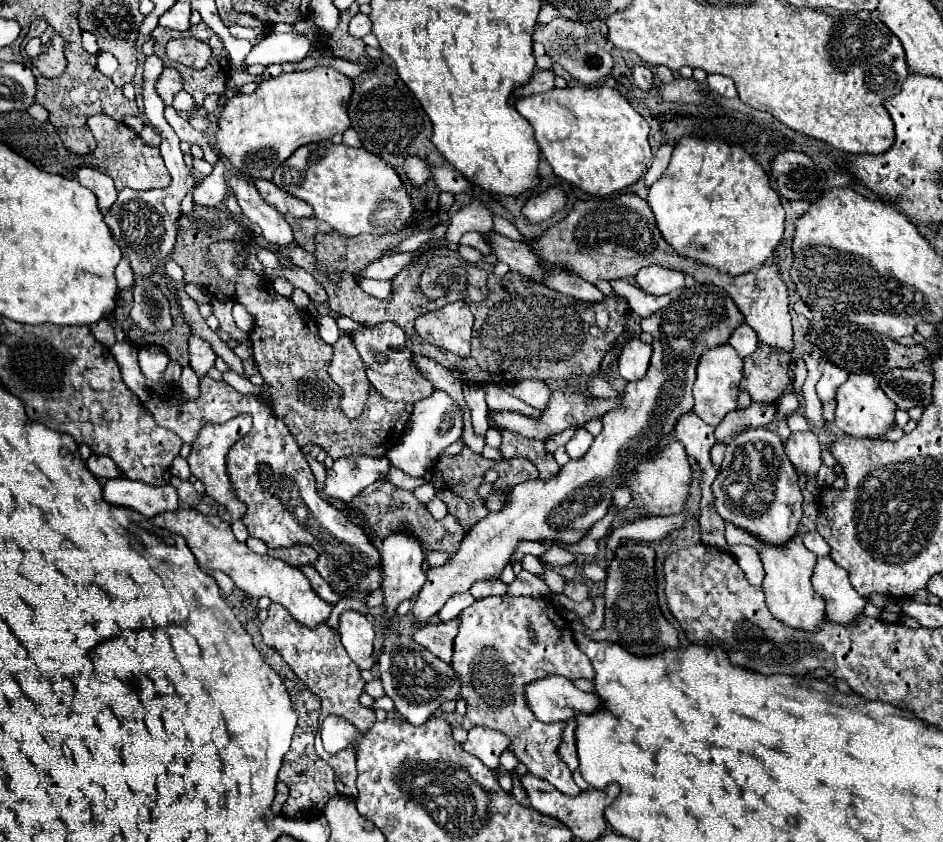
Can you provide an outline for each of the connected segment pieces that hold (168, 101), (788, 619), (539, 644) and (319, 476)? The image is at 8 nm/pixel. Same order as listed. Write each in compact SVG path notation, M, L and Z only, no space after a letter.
M164 68L162 76L156 80L156 92L162 98L165 106L172 106L174 96L182 90L182 76L174 68Z
M726 522L726 542L730 546L748 544L758 550L764 572L766 572L764 582L762 582L762 590L766 594L766 606L778 620L782 620L784 624L788 624L792 628L802 628L802 630L810 630L810 632L814 632L818 628L818 624L826 616L824 616L824 600L814 592L812 582L810 582L814 564L816 564L816 554L812 554L802 544L802 538L798 534L794 538L790 538L790 542L786 542L784 546L774 546L774 544L766 544L764 540L756 538L754 534L746 532L744 528L738 528L738 526Z
M508 594L476 600L472 606L468 606L468 610L462 610L458 618L460 618L460 626L454 638L454 654L452 654L450 666L454 666L452 670L458 674L462 682L460 698L466 700L466 718L474 726L488 726L498 732L504 732L512 740L510 750L518 756L522 764L528 766L530 774L542 780L548 780L562 794L578 796L580 788L572 780L572 772L566 766L566 762L562 762L562 758L558 756L558 746L562 742L562 732L566 724L540 722L534 716L534 712L530 712L526 704L526 696L524 696L526 684L530 684L532 680L552 676L552 674L566 676L572 682L578 678L594 678L594 668L590 664L590 658L584 652L580 652L580 648L576 646L570 624L562 616L558 616L554 604L548 598L532 598L532 596L518 598L518 596L508 596Z
M306 454L306 458L308 458L308 464L310 464L310 468L312 468L312 472L314 472L314 476L316 476L316 484L318 484L318 492L320 492L320 496L322 496L322 484L324 484L324 480L326 480L326 468L324 468L324 464L320 464L316 458L310 458L310 454Z

